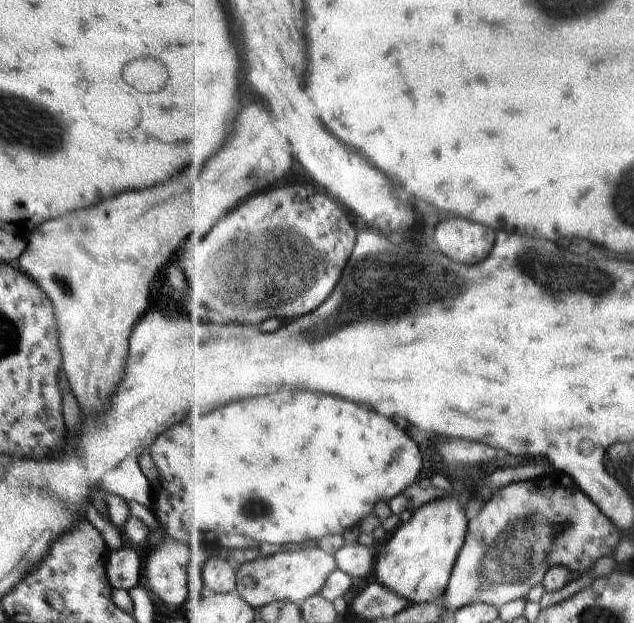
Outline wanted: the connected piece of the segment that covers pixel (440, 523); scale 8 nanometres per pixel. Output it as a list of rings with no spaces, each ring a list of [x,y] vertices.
[[[443,498],[428,500],[422,508],[414,512],[410,521],[402,524],[389,540],[384,550],[377,557],[375,576],[377,581],[402,598],[408,598],[410,604],[434,604],[444,597],[451,584],[452,574],[459,562],[461,552],[467,543],[468,531],[470,531],[470,516],[466,512],[464,504],[458,498]]]

